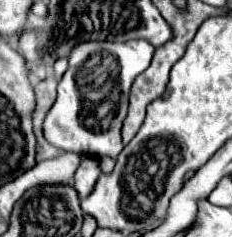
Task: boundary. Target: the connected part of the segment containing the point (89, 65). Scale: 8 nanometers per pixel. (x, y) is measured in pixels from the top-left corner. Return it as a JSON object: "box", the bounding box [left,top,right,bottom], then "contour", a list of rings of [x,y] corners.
{"box":[43,40,155,158],"contour":[[[91,40],[85,44],[75,44],[73,52],[69,54],[69,68],[57,88],[57,100],[43,122],[47,142],[77,154],[97,158],[107,154],[117,158],[117,154],[123,150],[121,124],[127,114],[129,88],[133,80],[151,64],[153,52],[155,48],[145,40]]]}

